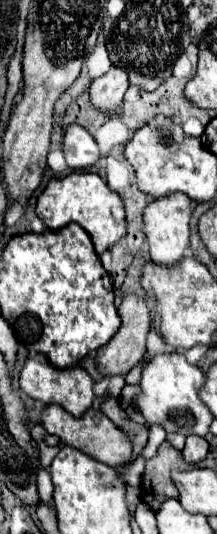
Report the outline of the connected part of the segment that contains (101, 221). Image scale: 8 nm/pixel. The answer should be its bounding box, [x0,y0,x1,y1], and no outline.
[35,172,127,254]

